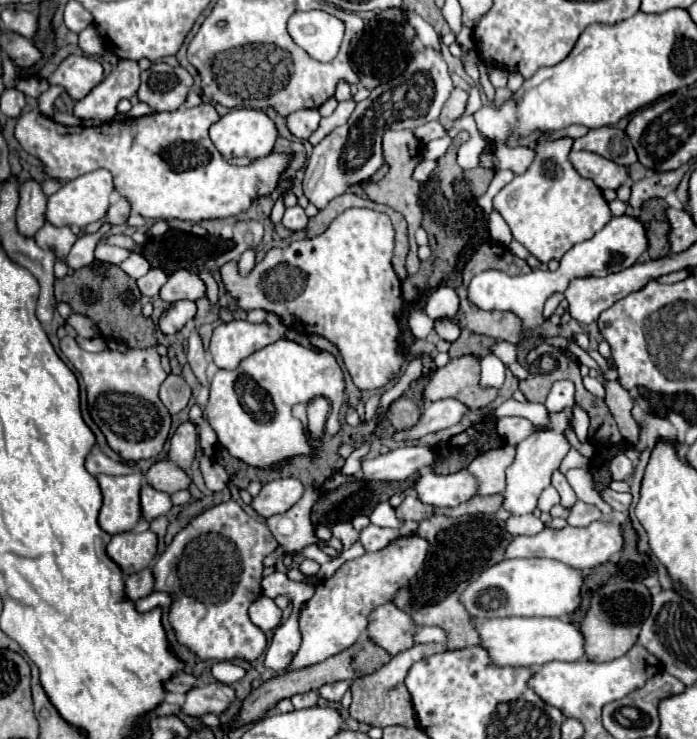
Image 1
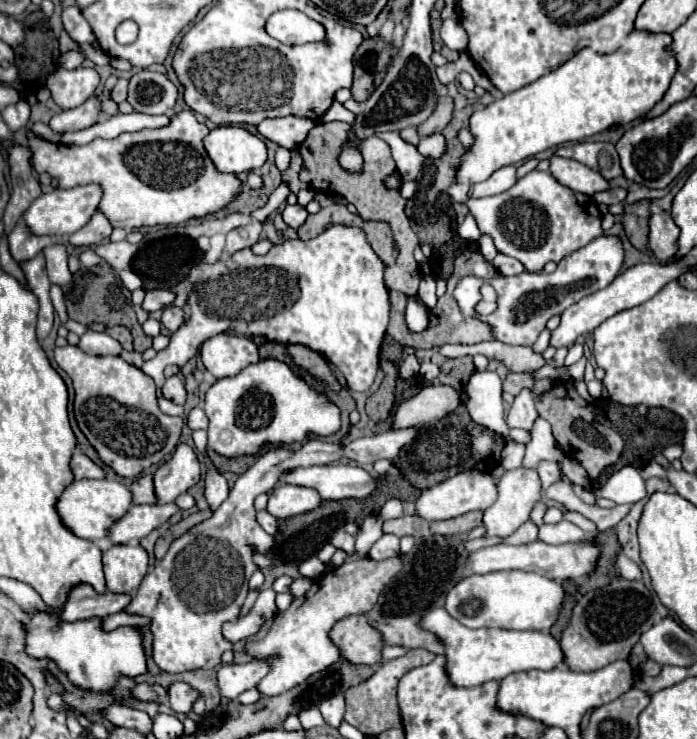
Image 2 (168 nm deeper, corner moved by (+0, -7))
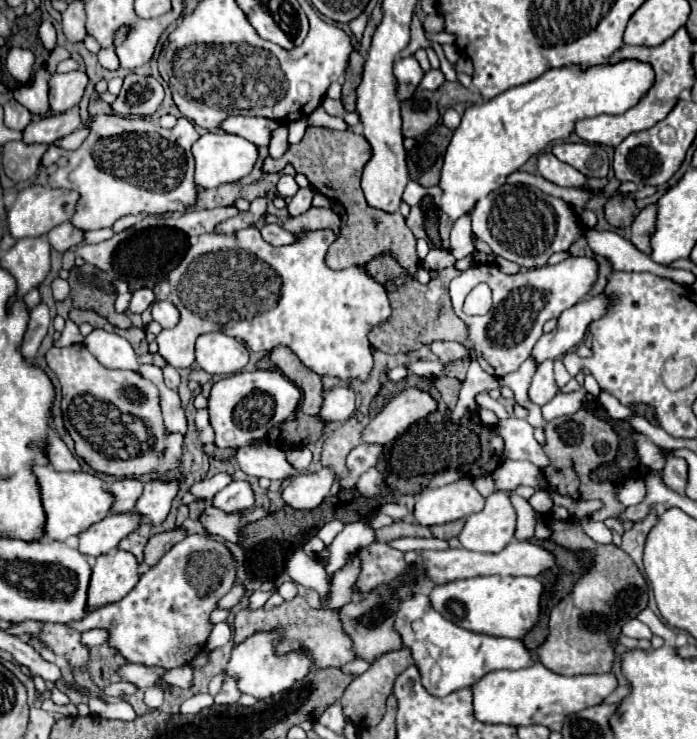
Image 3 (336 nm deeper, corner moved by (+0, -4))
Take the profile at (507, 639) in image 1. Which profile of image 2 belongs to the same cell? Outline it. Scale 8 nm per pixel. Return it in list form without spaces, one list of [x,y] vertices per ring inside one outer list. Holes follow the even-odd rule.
[[[436,608],[422,618],[422,628],[434,632],[446,646],[446,670],[456,686],[480,686],[490,680],[502,680],[508,674],[524,670],[552,670],[564,664],[560,642],[550,632],[468,628],[452,618],[444,608]]]

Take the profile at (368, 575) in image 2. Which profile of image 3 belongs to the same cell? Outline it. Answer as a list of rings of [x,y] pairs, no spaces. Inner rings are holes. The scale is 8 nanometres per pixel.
[[[256,633],[232,651],[232,657],[230,657],[224,673],[228,677],[236,679],[236,687],[240,693],[252,695],[256,699],[266,699],[266,697],[272,697],[276,693],[290,689],[296,681],[300,681],[308,675],[308,671],[312,669],[310,657],[304,657],[300,651],[278,657],[278,655],[274,655],[276,643],[278,643],[276,633]]]

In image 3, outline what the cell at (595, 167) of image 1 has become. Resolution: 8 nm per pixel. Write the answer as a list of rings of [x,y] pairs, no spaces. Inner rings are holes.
[[[552,153],[538,155],[536,169],[546,181],[552,181],[560,187],[582,187],[586,183],[586,177],[580,171],[576,171],[574,167],[558,161]]]

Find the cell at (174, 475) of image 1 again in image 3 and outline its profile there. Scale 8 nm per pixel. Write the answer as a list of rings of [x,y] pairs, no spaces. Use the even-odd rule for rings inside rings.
[[[118,479],[108,485],[108,493],[112,493],[112,513],[128,513],[132,511],[134,503],[142,495],[142,483],[138,479]]]

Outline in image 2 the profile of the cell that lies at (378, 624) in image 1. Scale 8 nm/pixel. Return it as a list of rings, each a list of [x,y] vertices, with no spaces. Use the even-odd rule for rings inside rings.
[[[364,614],[340,620],[332,628],[330,636],[340,646],[342,656],[354,664],[380,666],[384,662],[384,640],[380,640],[380,632],[376,632],[376,628],[368,624],[368,618]]]

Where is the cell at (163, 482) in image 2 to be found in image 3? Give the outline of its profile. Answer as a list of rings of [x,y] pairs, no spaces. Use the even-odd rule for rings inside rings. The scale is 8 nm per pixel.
[[[150,481],[144,485],[144,493],[136,501],[132,513],[140,513],[144,517],[144,523],[148,525],[160,525],[168,517],[176,493],[178,493],[178,481],[170,483]]]

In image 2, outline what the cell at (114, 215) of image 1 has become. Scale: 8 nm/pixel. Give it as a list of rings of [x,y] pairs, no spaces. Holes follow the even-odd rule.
[[[96,212],[94,218],[84,226],[80,228],[78,232],[74,232],[70,236],[70,244],[74,246],[92,246],[92,244],[100,244],[100,242],[106,242],[112,234],[112,224],[110,220],[104,216],[104,212]]]

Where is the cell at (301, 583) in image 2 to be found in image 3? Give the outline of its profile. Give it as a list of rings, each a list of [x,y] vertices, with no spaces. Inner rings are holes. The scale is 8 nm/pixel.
[[[284,581],[284,583],[278,587],[278,593],[282,595],[284,601],[292,601],[292,599],[298,595],[296,583],[294,583],[294,581]]]

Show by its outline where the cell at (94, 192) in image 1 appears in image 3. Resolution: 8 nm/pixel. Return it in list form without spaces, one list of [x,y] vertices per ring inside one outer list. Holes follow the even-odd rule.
[[[30,185],[22,191],[18,191],[14,205],[6,213],[6,223],[8,231],[14,239],[24,239],[24,237],[40,237],[46,235],[52,227],[70,221],[74,215],[74,205],[78,201],[78,193],[66,191],[66,189],[50,189],[50,187],[40,187],[40,185]]]

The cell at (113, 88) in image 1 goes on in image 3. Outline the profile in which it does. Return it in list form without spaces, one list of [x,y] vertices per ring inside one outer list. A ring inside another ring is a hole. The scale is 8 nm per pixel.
[[[72,107],[70,111],[56,115],[56,117],[44,117],[38,121],[30,121],[26,125],[26,129],[22,131],[22,141],[28,145],[32,145],[32,143],[52,145],[56,139],[66,137],[80,127],[82,127],[82,123],[80,123],[80,115],[78,115],[78,107]]]

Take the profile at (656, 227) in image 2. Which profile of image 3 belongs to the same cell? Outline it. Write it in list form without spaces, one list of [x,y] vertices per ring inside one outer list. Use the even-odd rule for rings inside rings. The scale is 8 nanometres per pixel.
[[[648,205],[640,209],[640,213],[634,217],[630,225],[630,243],[646,255],[650,253],[650,235],[654,233],[654,221],[656,221],[656,205]]]

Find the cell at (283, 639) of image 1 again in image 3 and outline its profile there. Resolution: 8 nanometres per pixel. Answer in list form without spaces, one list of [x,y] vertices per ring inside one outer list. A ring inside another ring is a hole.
[[[226,677],[222,691],[216,695],[216,703],[218,705],[234,705],[234,703],[238,703],[238,699],[240,699],[240,691],[236,687],[236,679]]]

